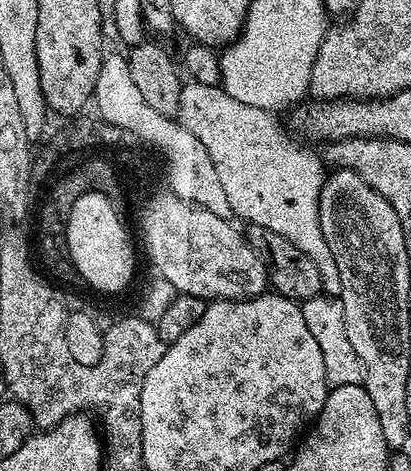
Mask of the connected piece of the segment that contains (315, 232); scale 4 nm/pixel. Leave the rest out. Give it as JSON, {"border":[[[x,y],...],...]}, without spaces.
{"border":[[[188,81],[183,87],[183,97],[179,100],[177,118],[187,130],[193,132],[193,136],[201,140],[201,144],[205,144],[205,152],[209,152],[217,180],[229,200],[232,215],[236,219],[244,218],[244,223],[269,228],[269,232],[285,236],[289,244],[297,244],[297,248],[301,248],[301,252],[305,252],[305,256],[317,264],[317,272],[321,272],[323,281],[322,293],[338,296],[341,292],[341,276],[337,272],[333,252],[329,252],[329,244],[325,244],[325,236],[321,236],[319,219],[319,197],[325,177],[324,159],[298,146],[283,131],[282,124],[275,119],[278,117],[272,111],[249,108],[249,104],[241,104],[241,100],[233,100],[228,94],[222,93],[219,86]]]}

